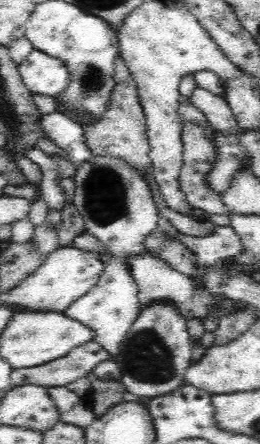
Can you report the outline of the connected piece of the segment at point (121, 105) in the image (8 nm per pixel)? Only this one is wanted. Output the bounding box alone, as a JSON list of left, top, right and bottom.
[84,58,151,174]

